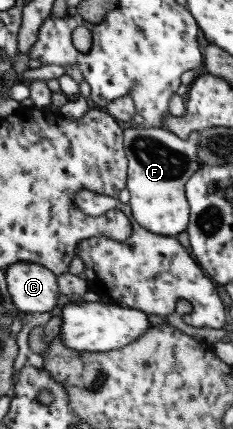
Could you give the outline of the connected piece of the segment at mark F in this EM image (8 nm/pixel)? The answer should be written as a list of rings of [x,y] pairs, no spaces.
[[[139,127],[123,129],[123,152],[127,159],[127,174],[125,188],[130,194],[128,203],[131,218],[136,224],[150,233],[176,236],[185,231],[189,219],[189,206],[184,194],[186,181],[198,169],[197,149],[199,148],[199,133],[191,131],[186,139],[180,139],[176,134],[164,127]]]

